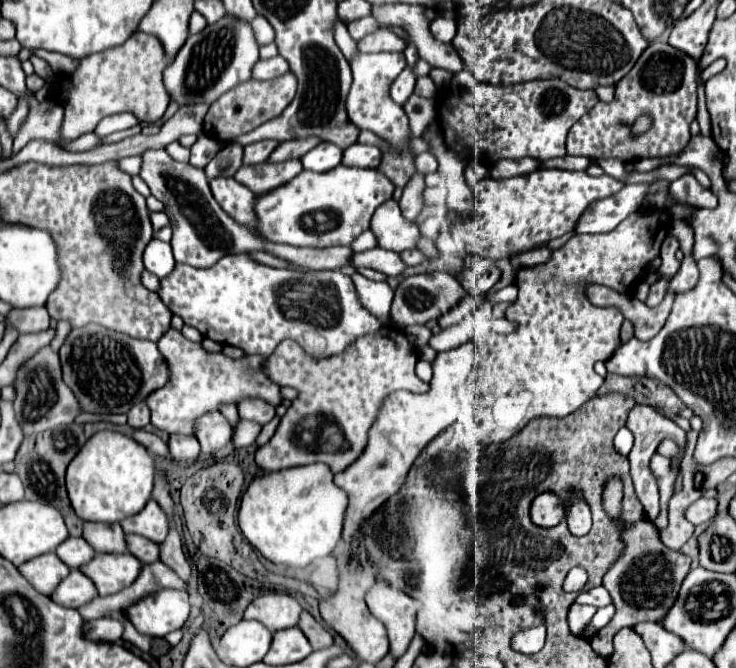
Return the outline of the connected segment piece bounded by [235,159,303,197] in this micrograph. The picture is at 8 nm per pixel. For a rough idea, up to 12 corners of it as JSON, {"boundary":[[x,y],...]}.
{"boundary":[[301,161],[243,165],[235,181],[257,197],[303,171]]}

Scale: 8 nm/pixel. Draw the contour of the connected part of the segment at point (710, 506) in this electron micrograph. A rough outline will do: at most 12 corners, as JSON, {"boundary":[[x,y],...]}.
{"boundary":[[699,499],[685,517],[693,525],[711,523],[717,515],[717,499]]}

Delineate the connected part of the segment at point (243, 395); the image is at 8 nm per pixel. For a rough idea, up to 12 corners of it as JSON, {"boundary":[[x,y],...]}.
{"boundary":[[173,327],[157,347],[169,385],[147,397],[151,425],[195,435],[195,421],[225,403],[281,389],[263,357],[207,353]]}

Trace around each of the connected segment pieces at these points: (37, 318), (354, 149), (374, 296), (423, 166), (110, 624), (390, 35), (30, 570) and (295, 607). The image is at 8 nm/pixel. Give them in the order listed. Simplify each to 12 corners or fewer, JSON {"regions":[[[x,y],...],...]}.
{"regions":[[[45,307],[11,309],[5,323],[19,335],[49,329]],[[353,143],[343,151],[343,165],[373,167],[381,163],[381,149]],[[359,273],[351,279],[359,301],[381,321],[389,321],[393,289]],[[431,153],[415,157],[415,169],[423,175],[437,171],[437,159]],[[103,617],[85,623],[91,641],[115,643],[125,631],[123,621]],[[383,27],[361,41],[361,49],[397,51],[405,49],[405,41],[391,29]],[[55,553],[19,565],[39,593],[51,595],[71,569]],[[287,593],[251,601],[245,619],[271,633],[299,623],[303,607]]]}

